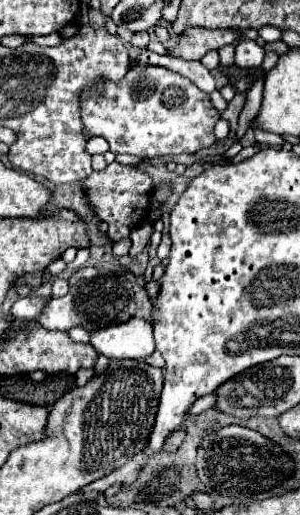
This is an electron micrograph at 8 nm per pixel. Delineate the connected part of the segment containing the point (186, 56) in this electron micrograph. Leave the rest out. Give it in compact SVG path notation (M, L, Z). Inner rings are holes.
M187 26L179 36L179 44L169 48L169 56L181 60L201 60L209 50L235 44L241 40L241 30L205 30L199 26Z

